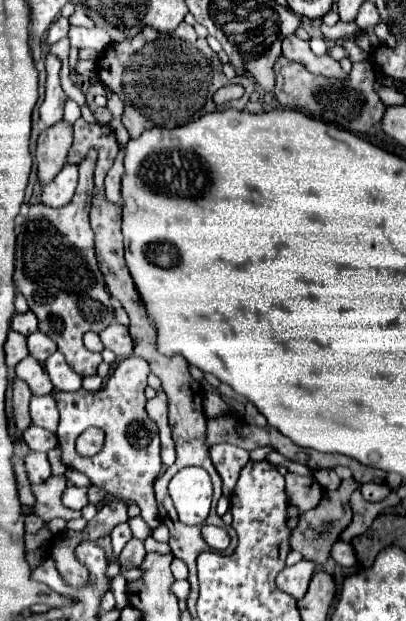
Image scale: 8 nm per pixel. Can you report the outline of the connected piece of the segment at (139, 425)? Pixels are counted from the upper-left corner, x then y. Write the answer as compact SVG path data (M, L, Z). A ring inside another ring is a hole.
M139 356L123 358L107 384L101 390L77 390L77 392L55 392L59 408L57 440L61 448L61 462L67 468L79 470L91 478L95 486L119 500L133 500L141 508L143 520L149 528L157 528L159 510L153 496L153 482L161 474L159 456L159 430L145 410L145 388L147 388L149 364ZM87 428L105 430L103 448L95 456L81 456L75 450L75 440Z

